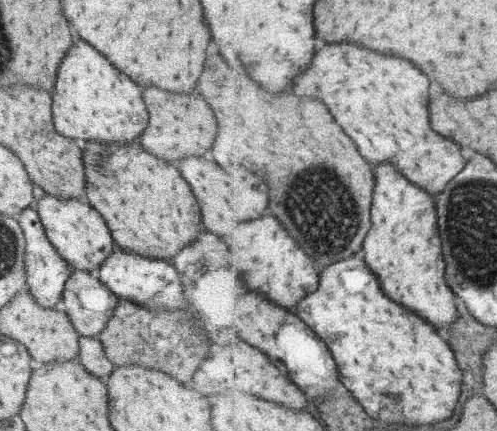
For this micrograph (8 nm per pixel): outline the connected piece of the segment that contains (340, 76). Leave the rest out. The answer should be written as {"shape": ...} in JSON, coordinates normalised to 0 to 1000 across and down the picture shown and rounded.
{"shape":[[[660,104],[636,128],[628,155],[608,179],[648,179],[604,183],[600,197],[628,216],[600,220],[656,230],[680,285],[720,323],[720,341],[728,341],[744,378],[793,378],[813,406],[825,406],[821,415],[865,434],[873,452],[885,452],[938,392],[944,371],[934,364],[930,341],[873,304],[865,267],[869,188],[829,142],[765,128],[720,104]]]}

